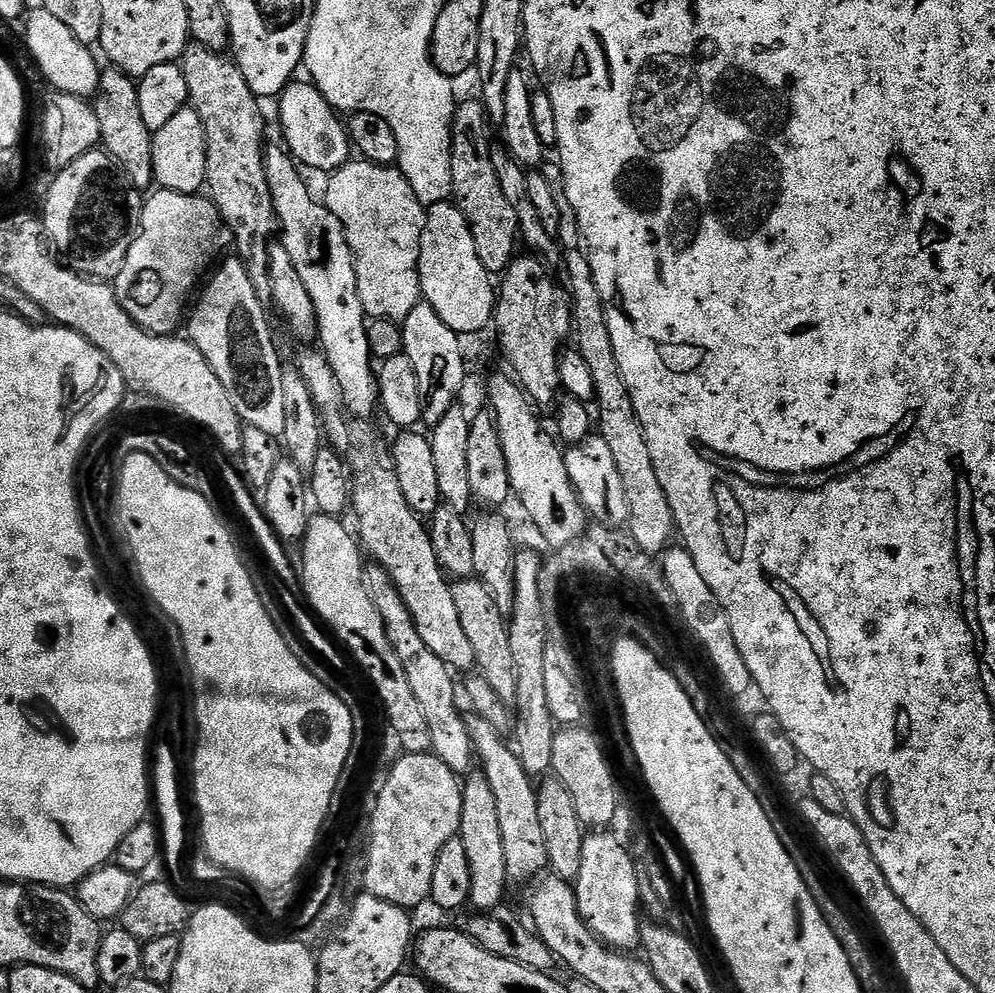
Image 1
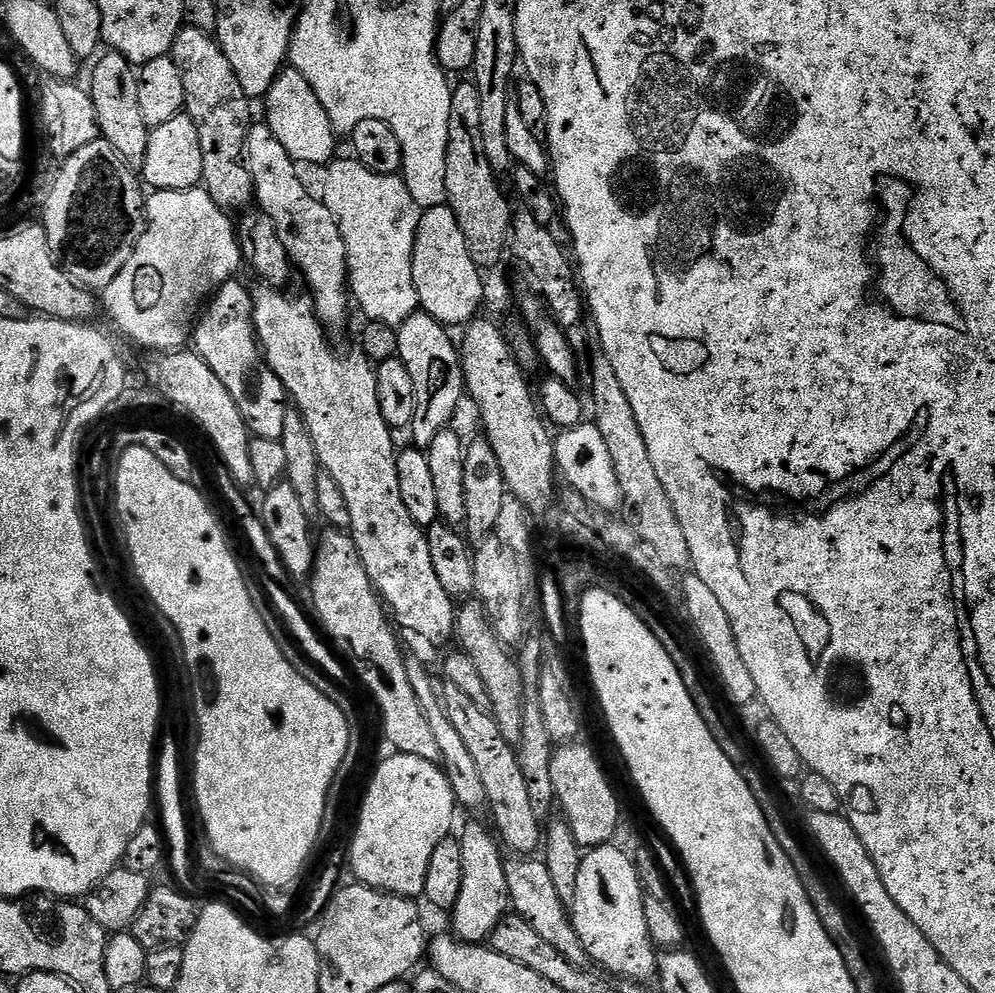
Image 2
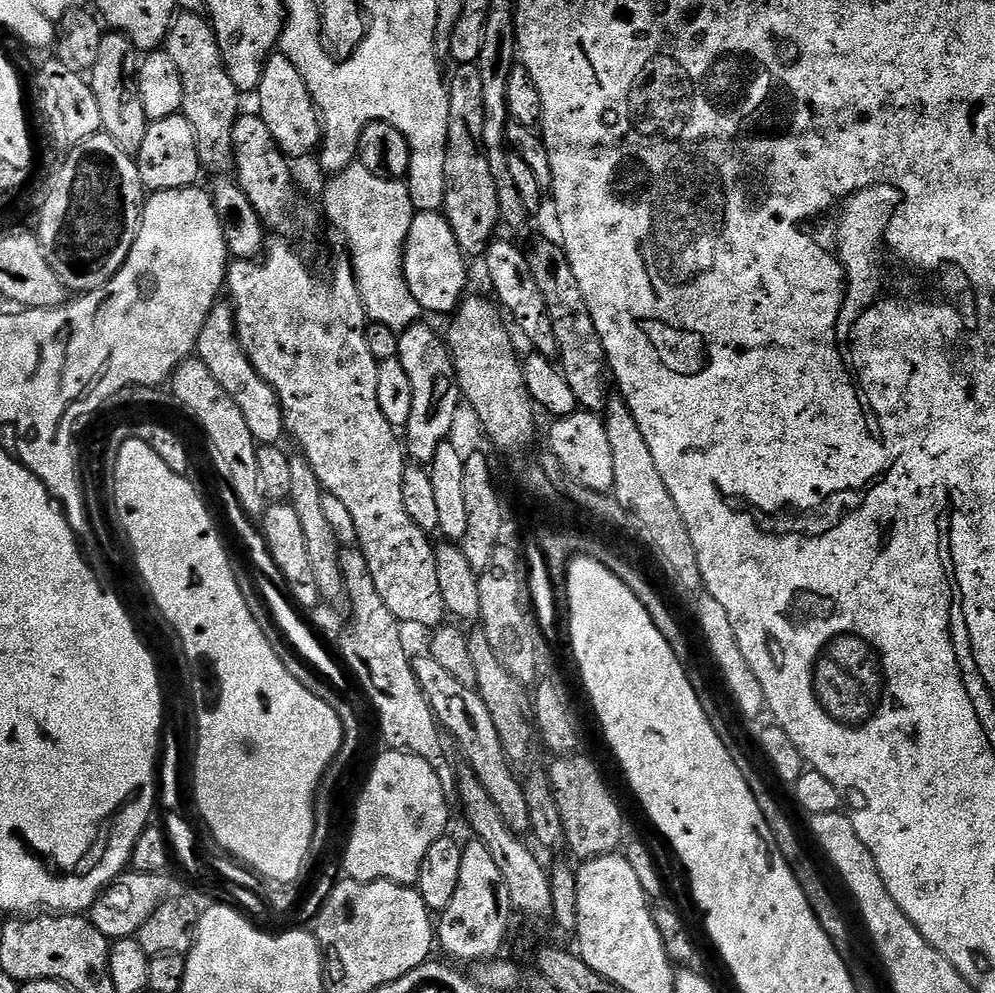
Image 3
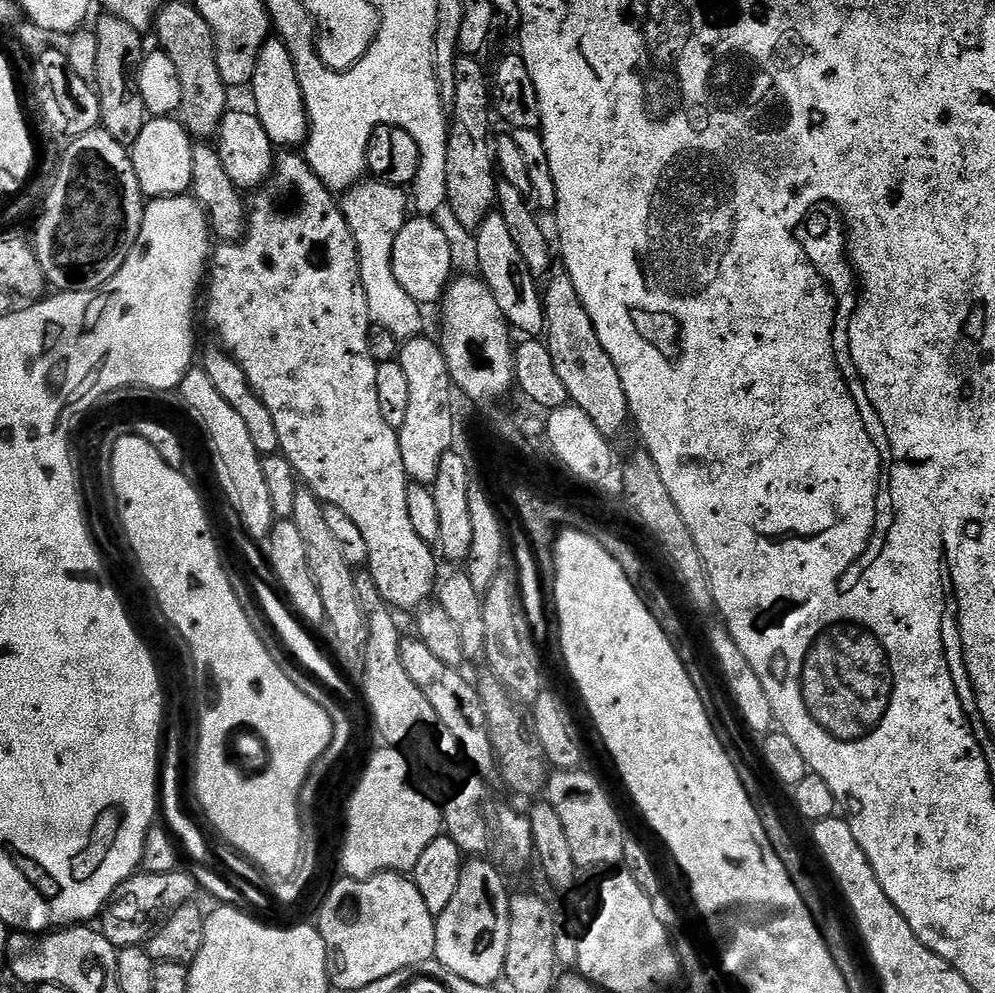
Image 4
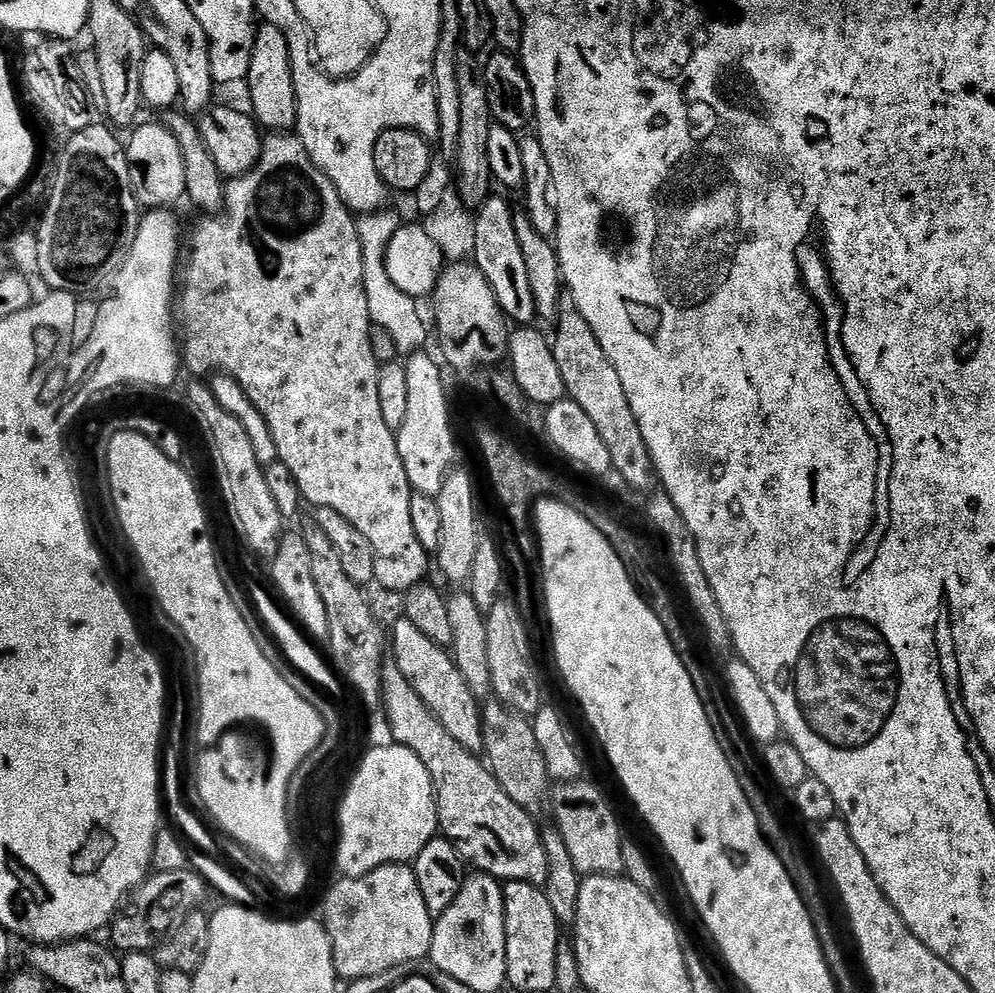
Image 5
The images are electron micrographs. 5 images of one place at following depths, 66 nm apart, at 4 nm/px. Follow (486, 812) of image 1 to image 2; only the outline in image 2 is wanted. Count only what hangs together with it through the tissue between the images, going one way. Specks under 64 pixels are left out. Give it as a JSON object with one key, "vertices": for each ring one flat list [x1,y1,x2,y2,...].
{"vertices":[[468,824,464,828,464,836,459,837,462,846,462,891,458,894,458,902,450,909,451,931,457,940,464,940,467,944,484,944,498,922,510,912,504,869,506,856,497,833,485,824]]}

